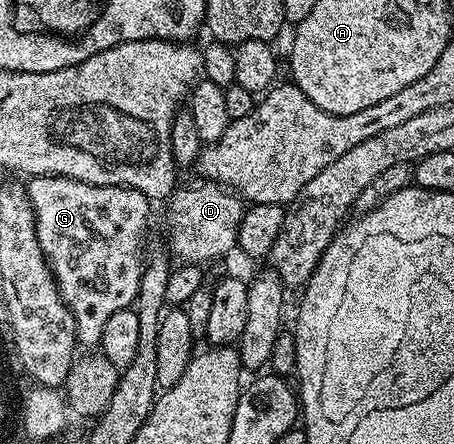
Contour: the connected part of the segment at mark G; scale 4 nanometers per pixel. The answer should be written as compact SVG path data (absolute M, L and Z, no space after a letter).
M38 175L27 184L28 199L36 214L36 232L42 253L52 267L52 276L64 298L64 304L76 322L77 344L92 349L99 344L106 321L122 309L132 307L140 288L140 238L148 227L150 200L132 187L95 187L61 175Z

